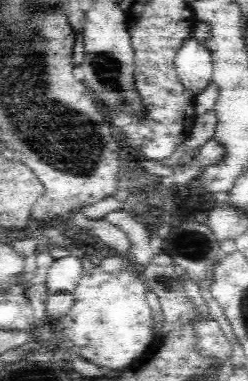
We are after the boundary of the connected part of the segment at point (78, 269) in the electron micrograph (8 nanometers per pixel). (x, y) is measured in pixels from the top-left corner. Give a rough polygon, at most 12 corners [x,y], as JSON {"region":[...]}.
{"region":[[81,258],[53,262],[49,294],[73,294],[83,276]]}

